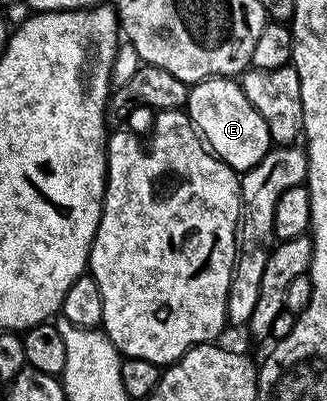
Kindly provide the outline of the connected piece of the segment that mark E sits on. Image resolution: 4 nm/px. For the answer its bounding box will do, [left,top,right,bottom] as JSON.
[185,77,273,175]

